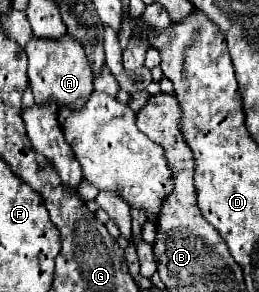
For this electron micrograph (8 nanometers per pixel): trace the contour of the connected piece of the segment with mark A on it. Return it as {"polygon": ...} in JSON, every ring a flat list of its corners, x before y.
{"polygon":[[30,39,24,51,28,55,28,77,32,93,36,97,36,105,54,101,58,107,68,107,72,111,80,111,86,105,90,93,94,91,94,75,88,67,80,43,72,39,64,39,64,43,48,43,48,39]]}

